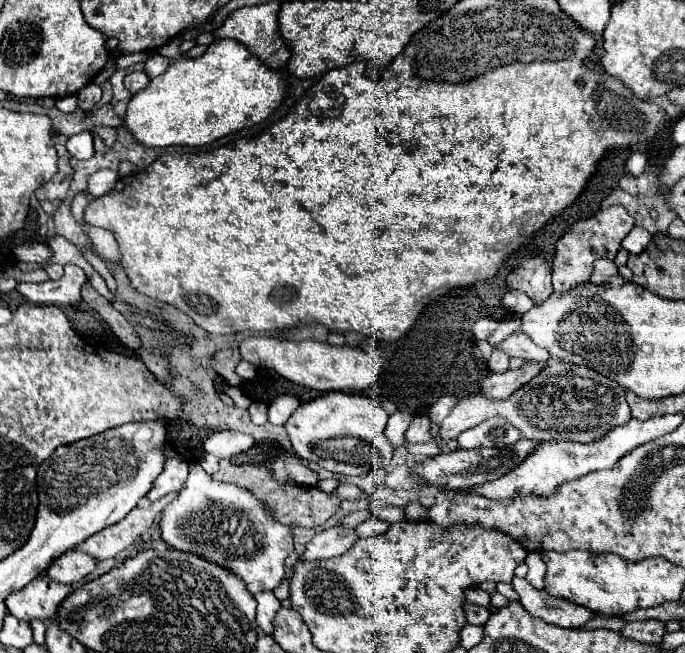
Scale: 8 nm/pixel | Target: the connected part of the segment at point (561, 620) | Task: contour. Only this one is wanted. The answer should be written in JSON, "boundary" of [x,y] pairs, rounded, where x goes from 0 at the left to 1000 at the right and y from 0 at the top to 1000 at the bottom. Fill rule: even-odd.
{"boundary":[[[750,882],[747,900],[759,913],[759,925],[780,946],[788,946],[800,956],[809,956],[818,962],[853,962],[855,953],[870,943],[864,940],[864,934],[853,934],[850,928],[841,928],[838,922],[806,916],[806,910],[800,910],[797,904],[782,904],[765,885]]]}

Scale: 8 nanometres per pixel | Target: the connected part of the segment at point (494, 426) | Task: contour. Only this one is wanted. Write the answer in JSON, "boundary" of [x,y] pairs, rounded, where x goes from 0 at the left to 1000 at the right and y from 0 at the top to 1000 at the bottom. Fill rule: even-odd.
{"boundary":[[[715,640],[712,646],[704,646],[669,668],[672,686],[692,689],[692,686],[736,686],[753,680],[759,671],[759,662],[736,646],[733,640]]]}

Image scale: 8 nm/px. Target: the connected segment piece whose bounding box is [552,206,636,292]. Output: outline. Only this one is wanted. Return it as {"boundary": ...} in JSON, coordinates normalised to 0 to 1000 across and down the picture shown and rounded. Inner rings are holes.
{"boundary":[[[891,315],[870,325],[861,334],[844,337],[835,349],[812,371],[812,389],[806,395],[806,438],[809,447],[826,447],[847,432],[855,432],[864,420],[864,407],[873,395],[896,398],[899,386],[908,380],[908,368],[926,349],[926,334],[911,315]]]}

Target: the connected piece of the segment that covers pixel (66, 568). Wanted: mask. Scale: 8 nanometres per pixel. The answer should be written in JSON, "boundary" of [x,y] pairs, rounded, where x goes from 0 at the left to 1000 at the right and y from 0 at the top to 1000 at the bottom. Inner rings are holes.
{"boundary":[[[99,842],[99,848],[91,848],[88,855],[82,855],[82,861],[76,861],[76,867],[70,867],[64,885],[88,894],[108,894],[117,891],[123,882],[128,882],[137,870],[140,861],[134,851]]]}

